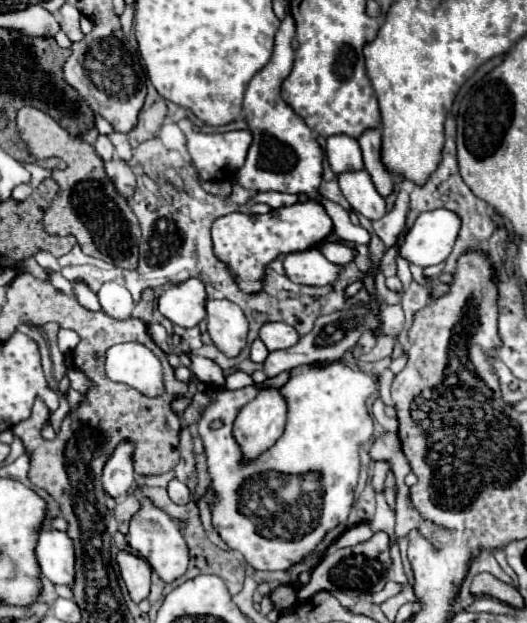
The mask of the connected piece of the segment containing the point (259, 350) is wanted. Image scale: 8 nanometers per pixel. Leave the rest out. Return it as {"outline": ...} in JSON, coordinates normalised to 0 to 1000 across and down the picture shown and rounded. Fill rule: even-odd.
{"outline":[[[484,544],[480,554],[476,554],[476,579],[499,583],[499,579],[507,576],[507,570],[510,570],[510,563],[507,563],[507,557],[499,554],[499,547],[495,547],[495,544]]]}

